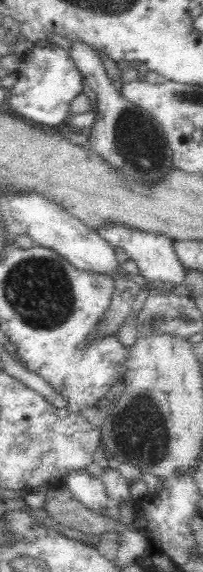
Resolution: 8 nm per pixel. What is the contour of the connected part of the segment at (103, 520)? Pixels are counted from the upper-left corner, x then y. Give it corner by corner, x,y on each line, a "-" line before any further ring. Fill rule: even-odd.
63,483
50,486
45,499
42,509
58,524
64,524
88,536
98,536
106,531
122,534
123,528
119,521
84,507

